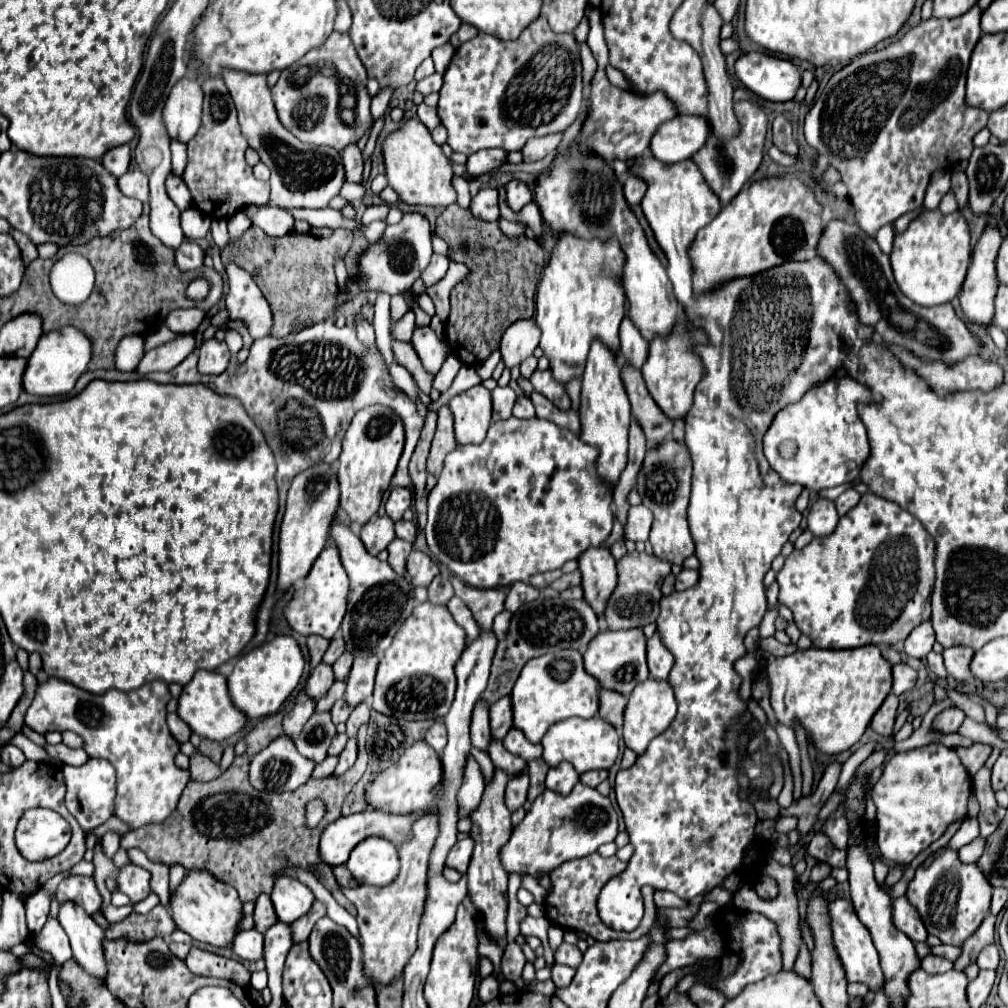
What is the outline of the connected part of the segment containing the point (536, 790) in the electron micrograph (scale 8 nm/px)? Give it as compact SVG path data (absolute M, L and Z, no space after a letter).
M534 759L528 763L528 773L530 773L530 789L528 789L528 801L536 799L546 787L544 787L544 777L548 773L548 763L544 759Z

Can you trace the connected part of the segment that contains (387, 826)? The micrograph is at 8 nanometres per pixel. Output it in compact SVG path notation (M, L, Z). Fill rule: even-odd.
M366 809L366 811L360 811L360 813L348 815L348 817L340 817L340 819L336 819L334 823L330 823L324 829L322 839L320 839L320 855L322 855L322 859L328 865L334 867L334 865L346 863L350 851L360 841L364 841L366 837L372 837L372 835L374 837L384 837L384 839L388 839L394 845L402 845L406 839L412 839L412 823L416 819L418 819L416 813L410 813L410 815L394 815L394 813L384 813L380 809Z

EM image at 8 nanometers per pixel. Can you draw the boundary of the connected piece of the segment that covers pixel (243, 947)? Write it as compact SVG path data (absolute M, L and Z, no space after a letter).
M240 931L232 941L232 951L246 961L262 959L262 943L264 937L258 931Z

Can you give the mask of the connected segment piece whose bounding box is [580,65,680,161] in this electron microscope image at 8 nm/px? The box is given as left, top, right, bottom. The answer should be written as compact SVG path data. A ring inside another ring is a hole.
M598 65L598 71L592 79L592 93L590 93L590 115L582 127L582 135L580 135L580 145L590 149L590 151L596 151L596 155L604 157L606 161L612 161L614 157L626 161L630 157L640 157L648 151L650 147L650 139L652 135L660 129L662 123L678 117L680 111L676 107L676 103L672 99L668 99L662 91L654 91L650 95L646 93L632 93L632 91L622 91L618 87L614 87L608 77L606 77L606 65Z

